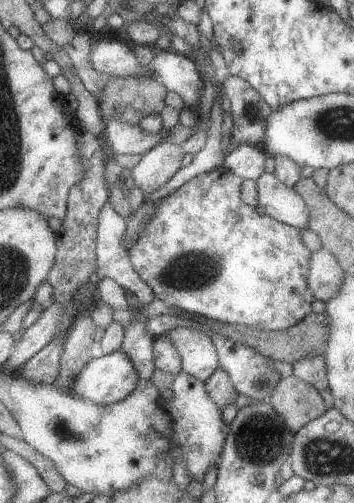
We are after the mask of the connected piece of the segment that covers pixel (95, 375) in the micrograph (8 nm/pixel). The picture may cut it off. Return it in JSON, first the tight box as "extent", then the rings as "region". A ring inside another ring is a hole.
{"extent":[71,350,139,405],"region":[[[120,350],[91,359],[75,376],[71,388],[82,399],[108,405],[125,400],[135,390],[139,379],[131,358]]]}

